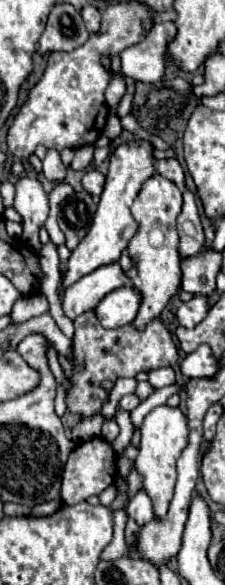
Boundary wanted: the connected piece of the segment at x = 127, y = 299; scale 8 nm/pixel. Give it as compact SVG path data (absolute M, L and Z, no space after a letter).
M128 284L102 298L102 302L96 306L96 318L104 328L116 330L130 324L136 318L138 308L140 294Z

